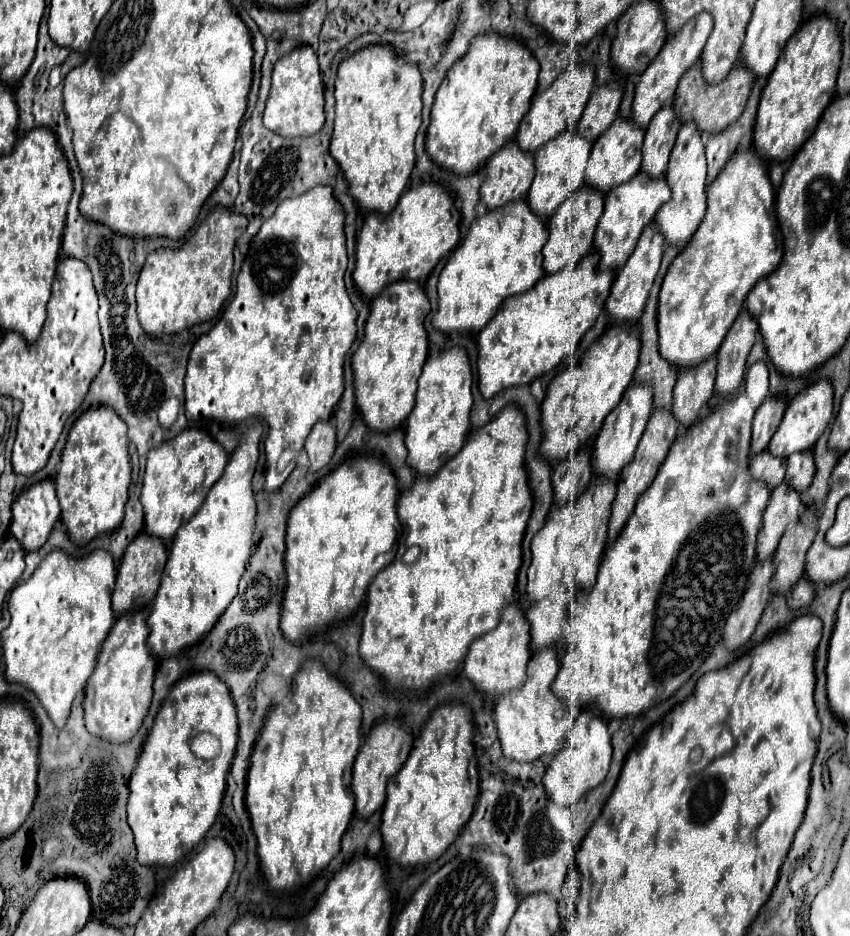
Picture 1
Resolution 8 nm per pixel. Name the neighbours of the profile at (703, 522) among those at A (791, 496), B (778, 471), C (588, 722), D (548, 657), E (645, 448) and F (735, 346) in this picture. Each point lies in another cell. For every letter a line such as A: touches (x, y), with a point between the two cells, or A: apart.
A: touches (760, 525)
B: touches (756, 478)
C: touches (598, 709)
D: touches (555, 679)
E: touches (646, 488)
F: touches (744, 371)

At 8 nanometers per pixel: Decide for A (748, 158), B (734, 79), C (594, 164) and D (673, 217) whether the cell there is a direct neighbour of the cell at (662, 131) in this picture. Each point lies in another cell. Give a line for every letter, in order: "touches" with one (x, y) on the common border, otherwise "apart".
A: apart
B: touches (675, 113)
C: touches (641, 149)
D: touches (672, 149)

